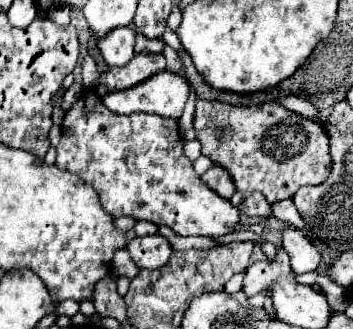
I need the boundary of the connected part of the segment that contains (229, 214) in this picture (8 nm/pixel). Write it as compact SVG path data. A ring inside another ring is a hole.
M84 88L78 102L66 112L62 122L62 140L56 146L56 166L78 174L86 184L94 186L104 210L112 216L130 216L136 220L148 220L164 224L180 236L222 236L238 228L240 212L230 200L220 198L216 192L204 186L196 174L192 162L184 156L184 142L178 120L156 114L114 114L104 106L102 96L94 88Z

